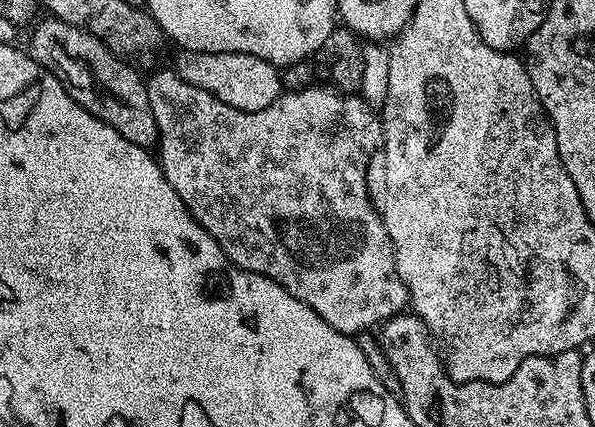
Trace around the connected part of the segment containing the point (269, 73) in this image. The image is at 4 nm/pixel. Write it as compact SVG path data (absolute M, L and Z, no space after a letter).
M177 50L174 70L190 85L206 89L218 101L234 105L234 109L257 111L266 109L282 93L281 72L270 61L250 53L206 53L205 51Z

